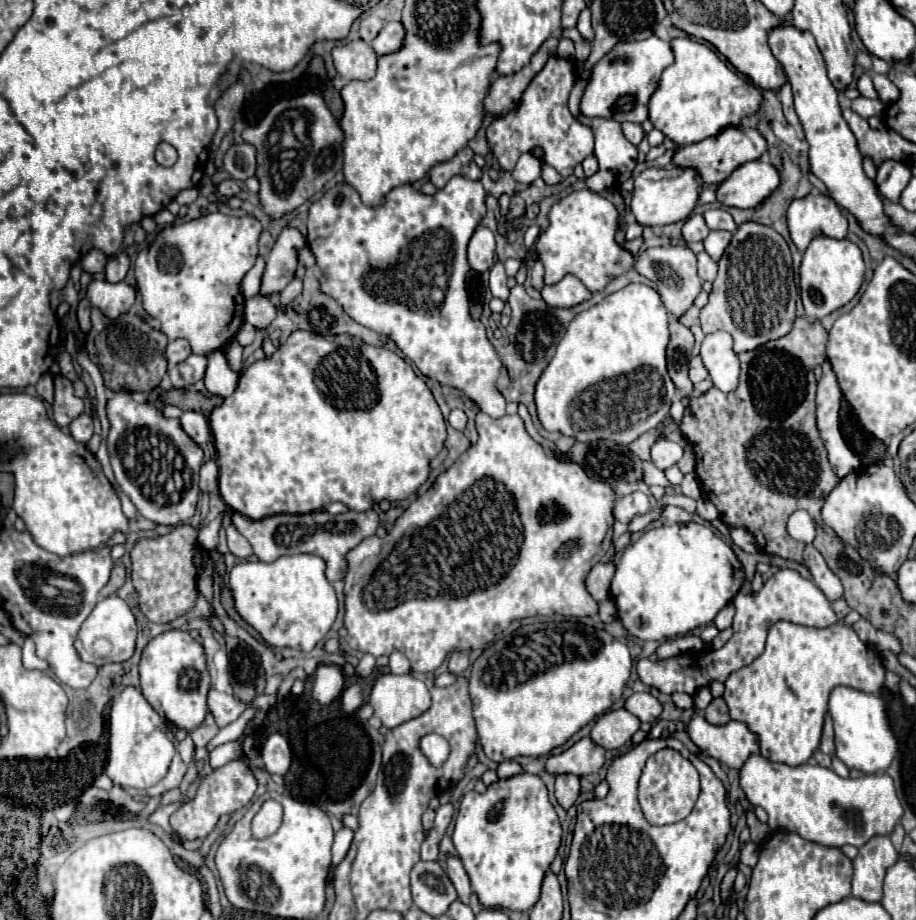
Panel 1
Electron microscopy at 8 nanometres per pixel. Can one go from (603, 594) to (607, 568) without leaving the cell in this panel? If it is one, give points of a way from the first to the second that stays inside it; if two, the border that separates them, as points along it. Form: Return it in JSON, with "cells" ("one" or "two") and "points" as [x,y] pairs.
{"cells":"one","points":[[604,581]]}

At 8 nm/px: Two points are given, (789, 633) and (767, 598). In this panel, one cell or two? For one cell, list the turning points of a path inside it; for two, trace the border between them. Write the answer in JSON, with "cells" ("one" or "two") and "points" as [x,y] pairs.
{"cells":"two","points":[[746,667],[764,652],[768,631],[776,621],[790,621],[790,623],[795,623],[796,625],[820,629],[825,629],[839,622]]}

